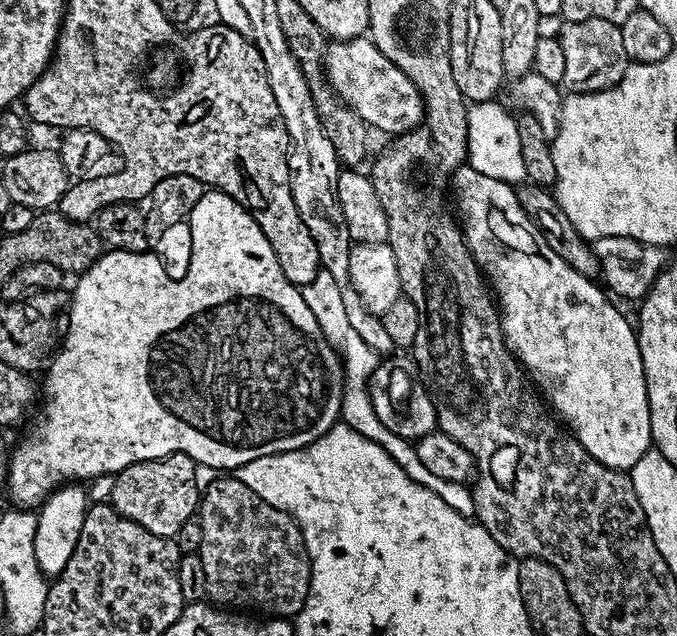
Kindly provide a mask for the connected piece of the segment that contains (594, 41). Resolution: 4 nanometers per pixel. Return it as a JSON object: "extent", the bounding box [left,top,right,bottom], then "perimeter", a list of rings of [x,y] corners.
{"extent":[558,18,629,92],"perimeter":[[[590,18],[586,22],[565,23],[564,29],[558,32],[558,39],[562,46],[562,55],[566,58],[566,74],[562,84],[565,89],[572,92],[601,92],[607,88],[614,87],[629,66],[629,58],[622,46],[622,34],[619,24],[611,24],[602,18]]]}

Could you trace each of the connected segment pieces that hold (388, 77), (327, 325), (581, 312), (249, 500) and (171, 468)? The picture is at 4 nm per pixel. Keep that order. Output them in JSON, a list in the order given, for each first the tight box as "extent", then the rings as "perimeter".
[{"extent":[324,39,424,138],"perimeter":[[[371,39],[332,40],[324,49],[324,69],[337,96],[364,119],[369,129],[389,132],[387,135],[395,138],[414,130],[424,120],[420,91]]]},{"extent":[302,270,476,518],"perimeter":[[[323,270],[302,288],[306,306],[310,306],[314,318],[318,318],[318,326],[322,330],[322,334],[328,340],[329,345],[336,349],[344,366],[340,420],[349,424],[354,430],[358,430],[358,434],[362,434],[364,438],[370,438],[370,442],[378,442],[378,446],[382,446],[382,450],[386,450],[386,454],[390,454],[390,458],[394,458],[394,462],[398,462],[398,466],[402,466],[402,470],[406,470],[406,474],[410,474],[410,478],[414,478],[414,482],[434,490],[434,494],[438,494],[438,498],[442,498],[442,502],[446,502],[446,506],[450,506],[450,510],[458,510],[458,514],[469,518],[475,517],[476,507],[472,489],[468,484],[450,482],[446,478],[438,478],[438,474],[430,474],[430,470],[426,470],[425,464],[418,458],[415,443],[394,434],[394,430],[386,430],[386,426],[382,426],[382,422],[378,422],[378,414],[374,414],[374,402],[370,402],[368,393],[368,379],[371,378],[372,371],[377,366],[378,354],[374,350],[370,350],[370,346],[366,346],[366,342],[362,342],[358,330],[354,330],[354,326],[350,326],[350,318],[346,318],[346,306],[342,306],[340,290],[338,282],[334,282],[334,278],[330,278],[330,274]]]},{"extent":[450,166,653,470],"perimeter":[[[462,166],[456,171],[456,175],[452,177],[450,188],[451,191],[456,191],[454,208],[458,213],[459,223],[464,229],[464,240],[468,243],[468,248],[472,251],[473,258],[476,259],[476,265],[481,272],[486,274],[487,279],[490,281],[490,288],[494,293],[494,299],[500,313],[500,325],[504,327],[505,342],[512,349],[516,359],[530,373],[535,387],[546,397],[551,411],[567,425],[571,435],[576,437],[576,441],[589,452],[592,459],[597,460],[602,466],[631,470],[638,462],[638,458],[642,458],[642,454],[646,454],[653,447],[644,363],[642,362],[640,347],[636,341],[635,327],[631,323],[628,325],[627,318],[604,297],[604,294],[606,295],[605,289],[599,283],[596,285],[596,282],[593,282],[589,277],[578,274],[578,270],[574,270],[565,260],[558,258],[558,254],[554,254],[554,250],[550,250],[550,246],[546,246],[546,238],[540,233],[540,227],[536,225],[534,220],[529,218],[526,210],[522,210],[522,206],[516,197],[516,188],[513,185],[507,184],[506,181],[490,178],[489,175],[480,174],[472,167]]]},{"extent":[198,474,312,618],"perimeter":[[[224,474],[221,480],[216,480],[204,492],[204,501],[200,504],[198,515],[202,522],[202,546],[199,555],[202,558],[202,567],[206,569],[206,590],[208,591],[207,599],[216,606],[227,606],[232,610],[247,610],[249,613],[264,612],[268,618],[294,618],[302,610],[302,606],[308,597],[310,590],[310,578],[312,577],[312,563],[308,557],[306,550],[306,542],[304,535],[299,526],[296,525],[296,519],[288,515],[287,512],[278,510],[274,506],[270,506],[270,502],[266,502],[262,498],[258,498],[258,494],[254,494],[254,490],[250,490],[250,486],[246,486],[242,481],[237,480],[235,475]]]},{"extent":[110,452,200,537],"perimeter":[[[175,452],[163,460],[143,460],[126,466],[115,473],[110,493],[110,503],[127,520],[138,522],[150,534],[175,537],[176,531],[197,511],[200,488],[196,485],[198,465],[186,454]]]}]

